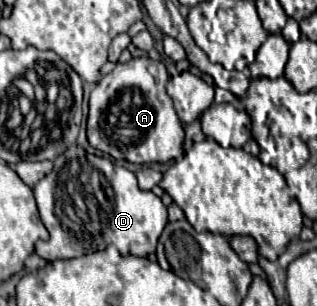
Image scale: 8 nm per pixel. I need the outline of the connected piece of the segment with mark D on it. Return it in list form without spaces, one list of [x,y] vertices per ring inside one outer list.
[[[71,145],[53,163],[55,163],[53,171],[49,175],[45,175],[33,187],[41,221],[49,231],[49,239],[37,241],[37,245],[35,245],[35,253],[39,257],[43,257],[47,261],[73,259],[73,257],[81,257],[81,255],[105,249],[107,245],[117,247],[123,257],[127,257],[127,255],[149,257],[155,253],[157,239],[167,225],[167,207],[161,203],[161,199],[153,191],[141,191],[137,187],[135,173],[131,173],[125,167],[115,165],[111,159],[89,155],[77,145]]]

